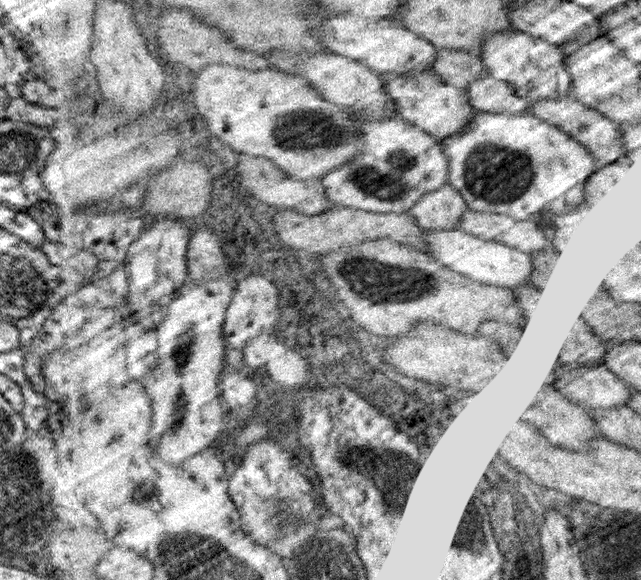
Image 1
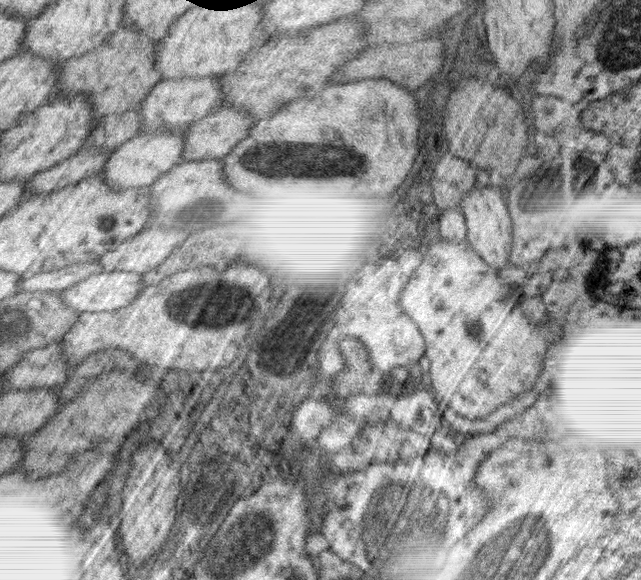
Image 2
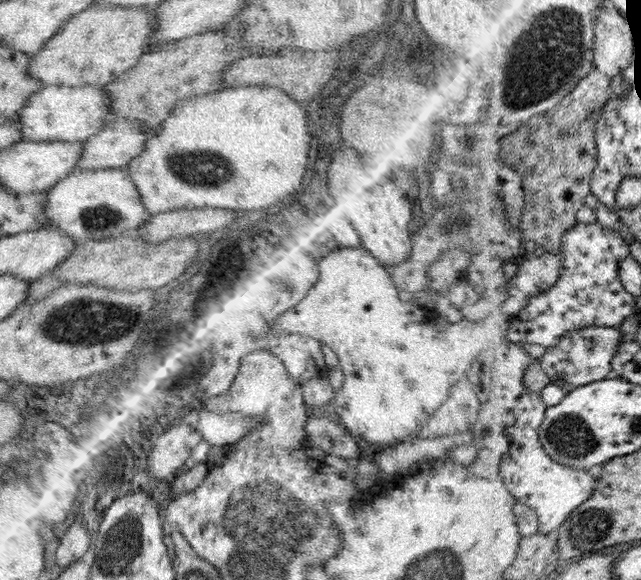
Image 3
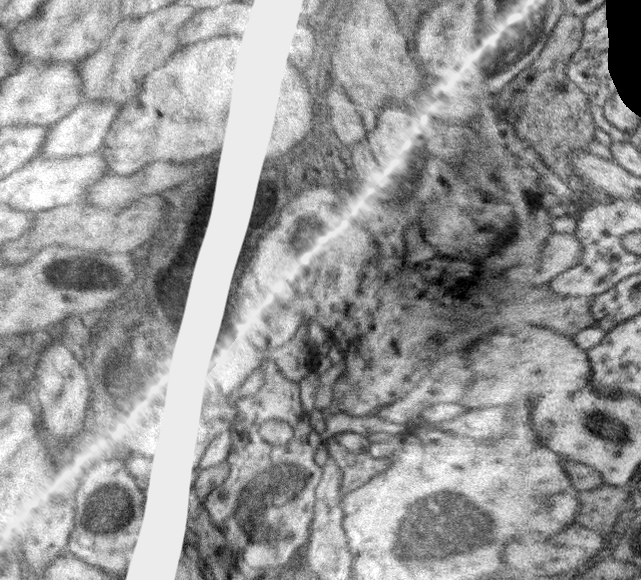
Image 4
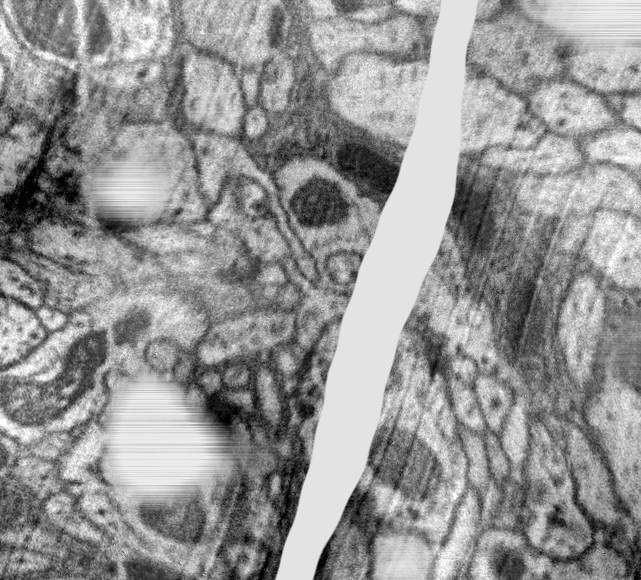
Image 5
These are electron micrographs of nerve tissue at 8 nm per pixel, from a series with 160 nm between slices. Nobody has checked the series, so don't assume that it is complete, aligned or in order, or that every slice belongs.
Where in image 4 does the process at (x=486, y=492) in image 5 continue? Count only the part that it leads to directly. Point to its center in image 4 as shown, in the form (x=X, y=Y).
(x=207, y=480)

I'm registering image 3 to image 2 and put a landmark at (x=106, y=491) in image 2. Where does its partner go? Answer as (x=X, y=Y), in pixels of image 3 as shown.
(x=23, y=482)

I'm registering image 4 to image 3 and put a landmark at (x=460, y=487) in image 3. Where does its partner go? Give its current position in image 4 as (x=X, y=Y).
(x=467, y=441)

